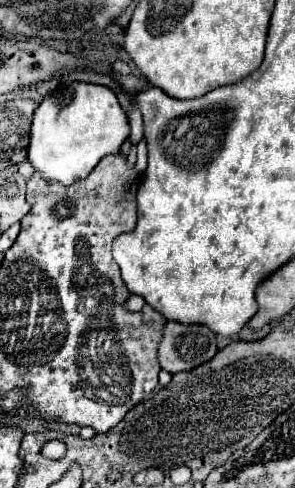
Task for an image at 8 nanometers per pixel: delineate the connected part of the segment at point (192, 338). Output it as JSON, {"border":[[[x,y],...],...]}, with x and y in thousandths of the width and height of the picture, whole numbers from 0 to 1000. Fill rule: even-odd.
{"border":[[[566,660],[559,684],[553,684],[553,705],[539,709],[539,746],[553,758],[600,766],[600,762],[634,762],[654,758],[695,742],[708,742],[736,725],[729,709],[729,684],[702,668],[681,664],[607,664],[607,660]]]}

